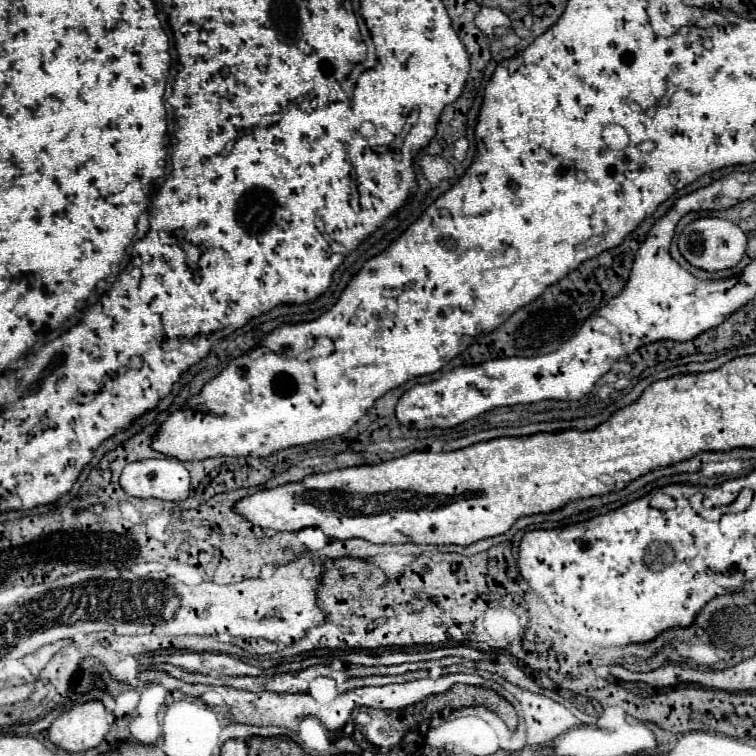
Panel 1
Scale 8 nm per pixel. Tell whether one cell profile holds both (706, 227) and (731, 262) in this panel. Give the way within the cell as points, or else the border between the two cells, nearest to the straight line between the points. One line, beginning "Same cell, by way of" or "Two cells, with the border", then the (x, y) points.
Same cell, by way of (737, 244)

